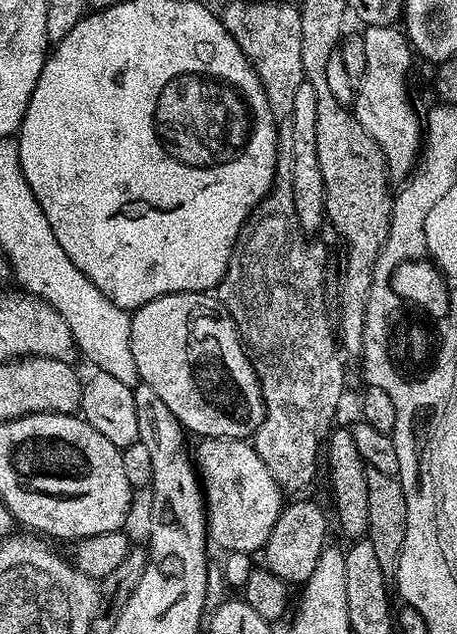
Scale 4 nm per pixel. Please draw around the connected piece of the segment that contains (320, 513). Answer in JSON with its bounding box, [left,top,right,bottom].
[264,499,332,583]

